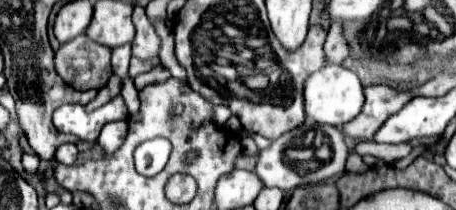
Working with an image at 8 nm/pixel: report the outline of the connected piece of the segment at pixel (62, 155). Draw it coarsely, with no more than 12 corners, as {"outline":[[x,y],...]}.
{"outline":[[61,144],[57,148],[57,162],[75,164],[79,150],[75,144]]}

